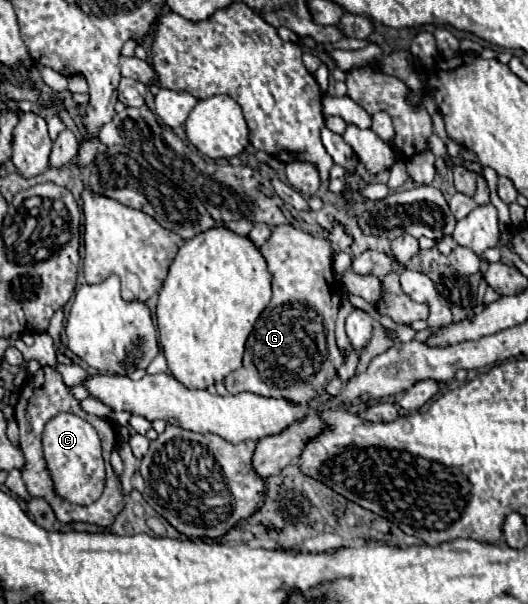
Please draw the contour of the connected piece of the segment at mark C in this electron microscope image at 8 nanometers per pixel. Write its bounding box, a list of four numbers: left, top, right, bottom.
[41,412,105,506]

